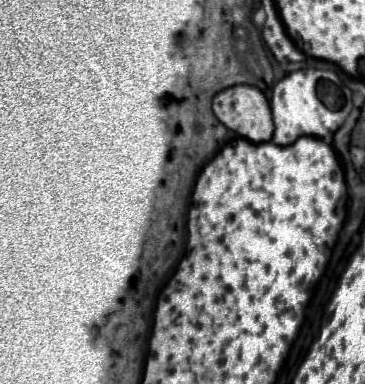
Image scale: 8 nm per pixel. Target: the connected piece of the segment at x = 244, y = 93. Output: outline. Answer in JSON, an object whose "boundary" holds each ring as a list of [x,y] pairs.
{"boundary":[[[231,86],[213,98],[215,116],[233,132],[251,142],[269,142],[273,136],[273,120],[269,102],[259,88]]]}

